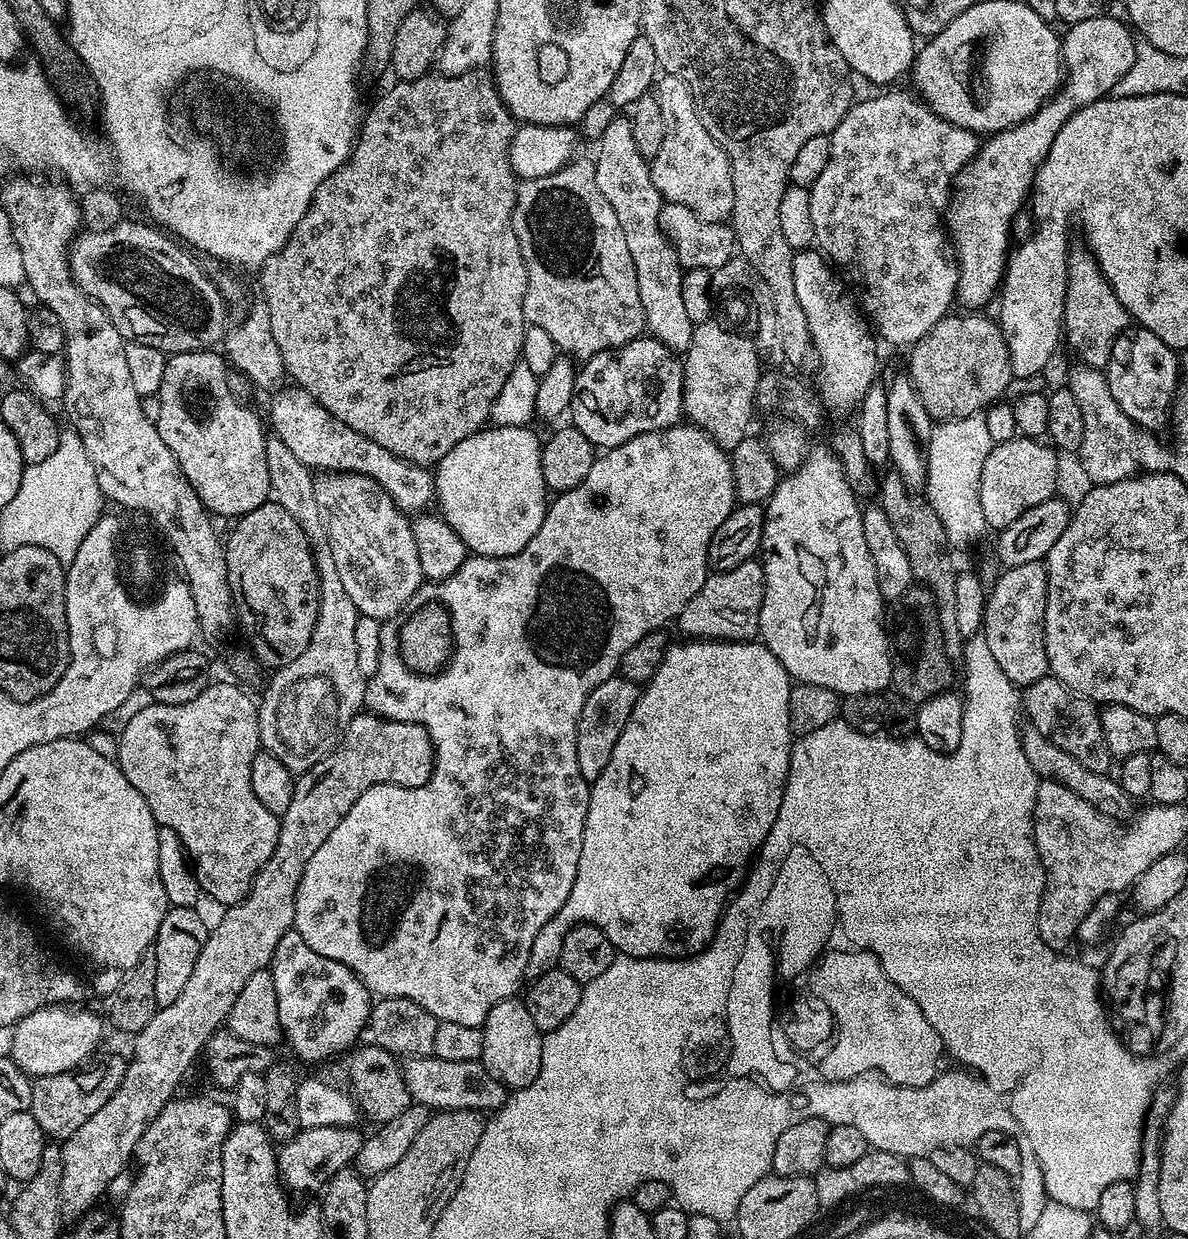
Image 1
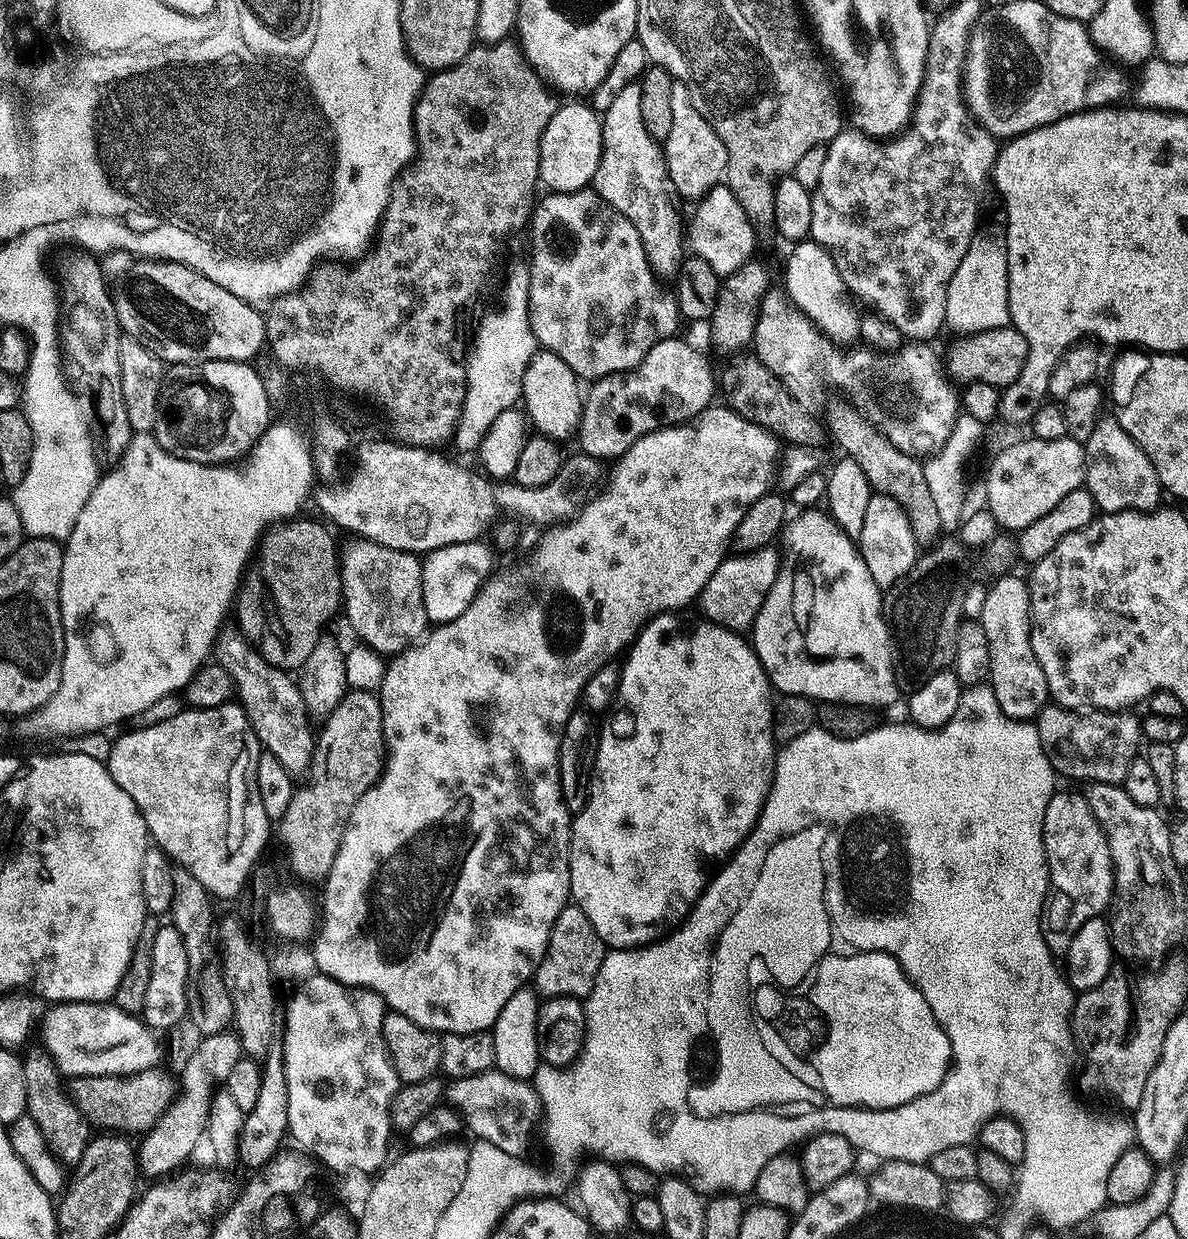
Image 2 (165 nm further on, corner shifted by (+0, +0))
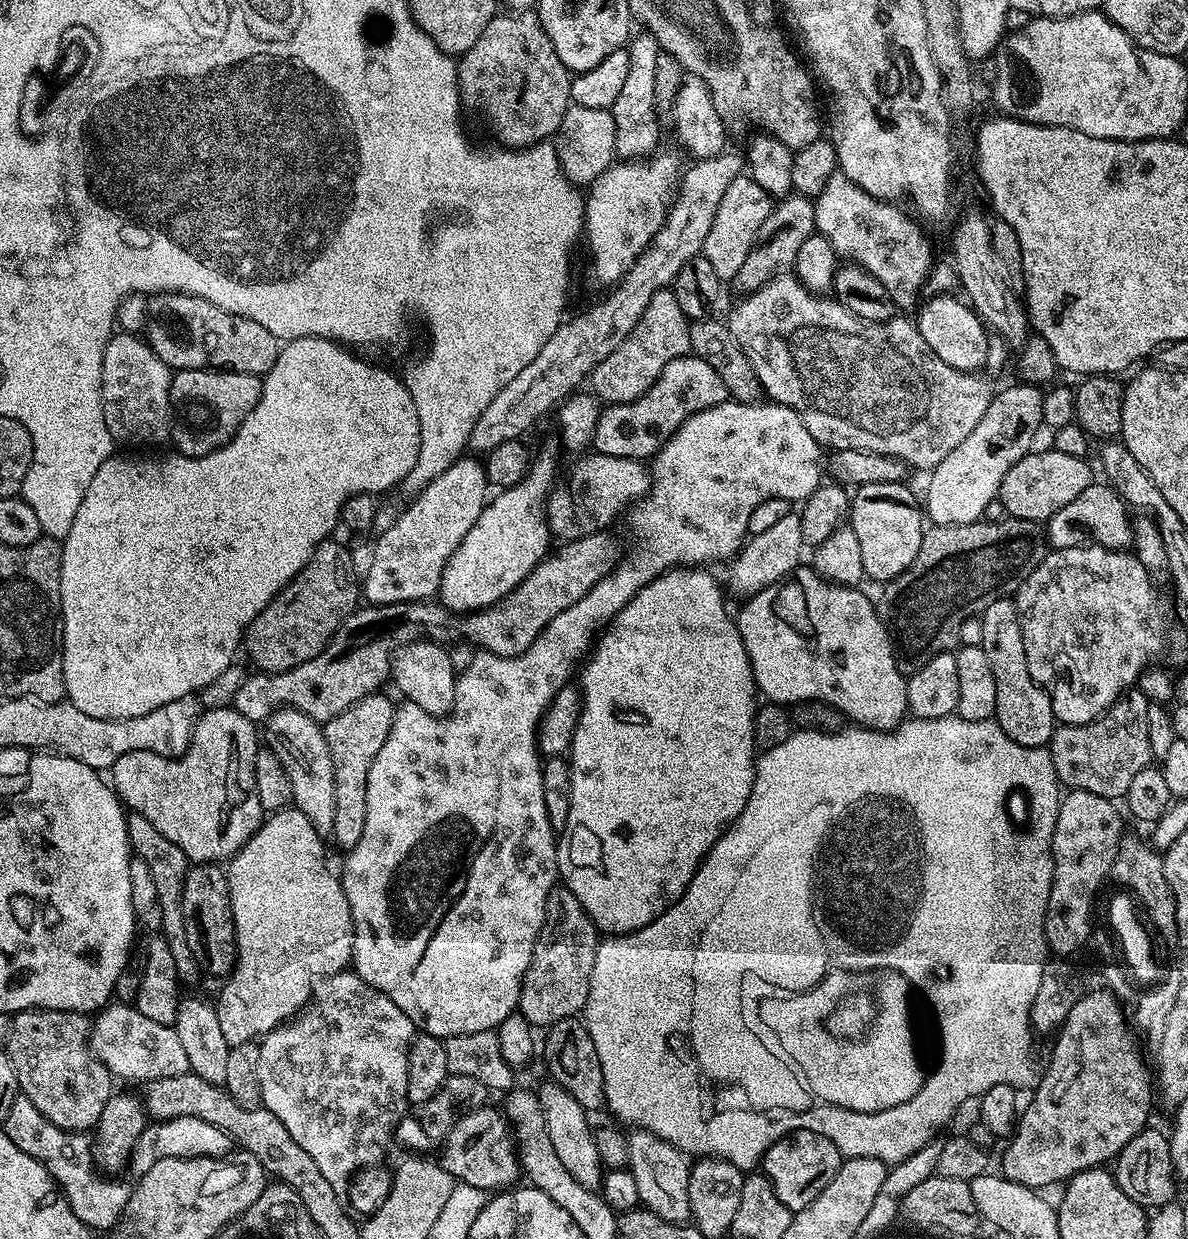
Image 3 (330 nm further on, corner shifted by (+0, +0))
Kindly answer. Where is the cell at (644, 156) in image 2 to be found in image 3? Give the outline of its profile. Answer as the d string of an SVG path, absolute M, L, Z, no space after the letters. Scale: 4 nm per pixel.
M641 31L639 35L633 35L627 45L630 54L630 70L626 73L626 83L622 85L622 91L610 110L614 118L616 155L624 162L635 162L641 158L647 158L661 147L662 120L657 116L654 106L654 77L657 59L661 52L660 44L649 32Z

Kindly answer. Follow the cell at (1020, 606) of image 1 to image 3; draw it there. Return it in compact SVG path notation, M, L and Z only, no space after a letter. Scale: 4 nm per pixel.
M1005 598L990 602L990 606L986 606L986 610L981 612L979 617L982 622L980 647L986 650L986 658L990 658L990 670L994 674L994 682L998 686L994 719L1002 726L1002 730L1006 730L1010 739L1018 742L1018 746L1043 748L1052 739L1052 733L1056 731L1058 721L1052 709L1048 691L1038 682L1034 682L1034 678L1030 678L1030 666L1026 666L1026 646L1022 646L1022 626L1018 618L1015 599Z

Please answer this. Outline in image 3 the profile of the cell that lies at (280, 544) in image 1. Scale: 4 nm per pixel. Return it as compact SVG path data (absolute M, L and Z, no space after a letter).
M336 538L324 540L314 550L314 554L302 566L302 570L292 579L282 591L250 622L250 626L244 632L242 641L243 651L248 651L248 656L257 664L259 671L264 674L285 672L310 658L314 658L328 645L333 634L342 626L342 622L351 612L358 607L358 572L352 565L352 556L336 541Z

